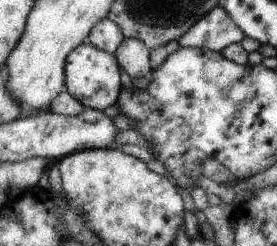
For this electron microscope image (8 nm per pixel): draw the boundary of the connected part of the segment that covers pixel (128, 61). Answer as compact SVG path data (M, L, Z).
M125 37L115 52L119 64L133 79L151 73L150 49L139 38Z

